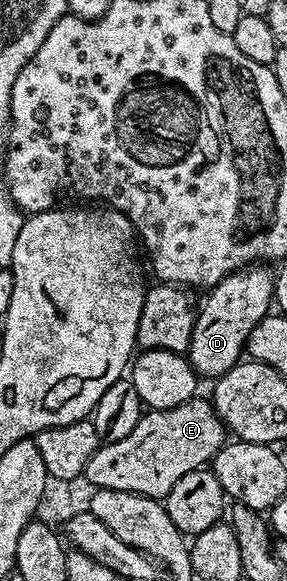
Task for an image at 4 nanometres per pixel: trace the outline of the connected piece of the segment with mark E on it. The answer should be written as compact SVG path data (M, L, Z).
M195 395L190 400L180 403L171 409L152 409L143 412L142 418L124 435L124 439L106 441L99 444L97 451L88 459L85 480L91 481L91 486L101 489L116 489L143 493L146 497L165 499L176 487L176 479L188 475L188 471L201 469L213 462L216 451L227 440L228 430L215 406L202 395Z

